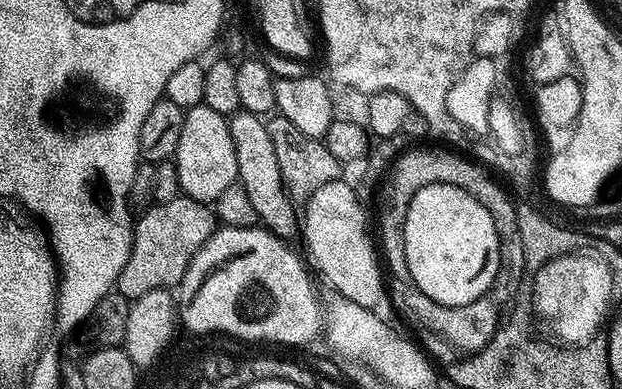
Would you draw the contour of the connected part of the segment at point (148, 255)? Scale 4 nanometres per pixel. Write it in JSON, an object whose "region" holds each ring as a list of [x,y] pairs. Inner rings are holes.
{"region":[[[179,195],[170,201],[154,203],[151,206],[139,221],[137,218],[134,225],[134,248],[130,250],[128,263],[124,263],[118,276],[116,291],[127,299],[148,295],[148,291],[157,289],[173,290],[188,271],[190,260],[196,255],[196,251],[200,251],[200,247],[214,234],[216,228],[216,214],[207,202],[194,201],[188,196]]]}

